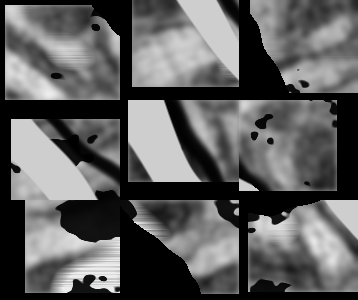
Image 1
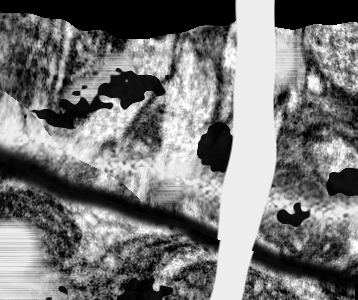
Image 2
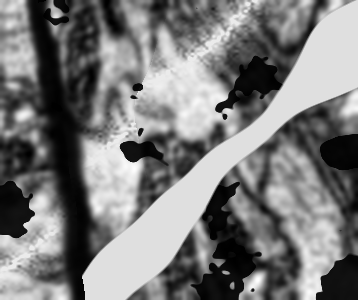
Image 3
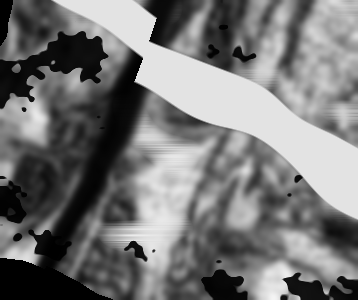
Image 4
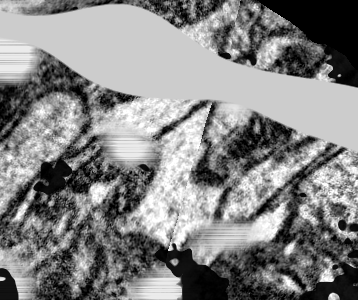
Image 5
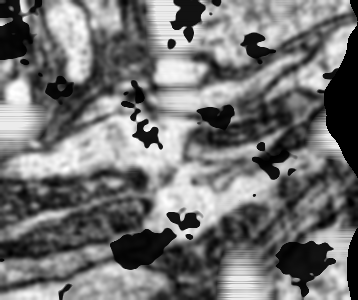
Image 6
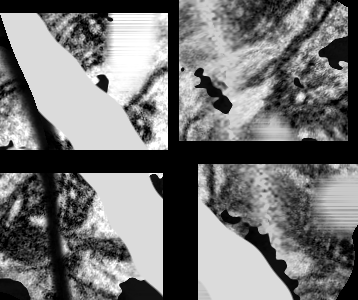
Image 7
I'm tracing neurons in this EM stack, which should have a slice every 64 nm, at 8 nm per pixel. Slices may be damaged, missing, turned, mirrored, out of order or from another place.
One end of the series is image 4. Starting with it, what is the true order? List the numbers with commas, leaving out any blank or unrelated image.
4, 6, 3, 5, 7, 1, 2

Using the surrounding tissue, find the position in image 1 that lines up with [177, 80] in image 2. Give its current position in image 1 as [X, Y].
[210, 222]

